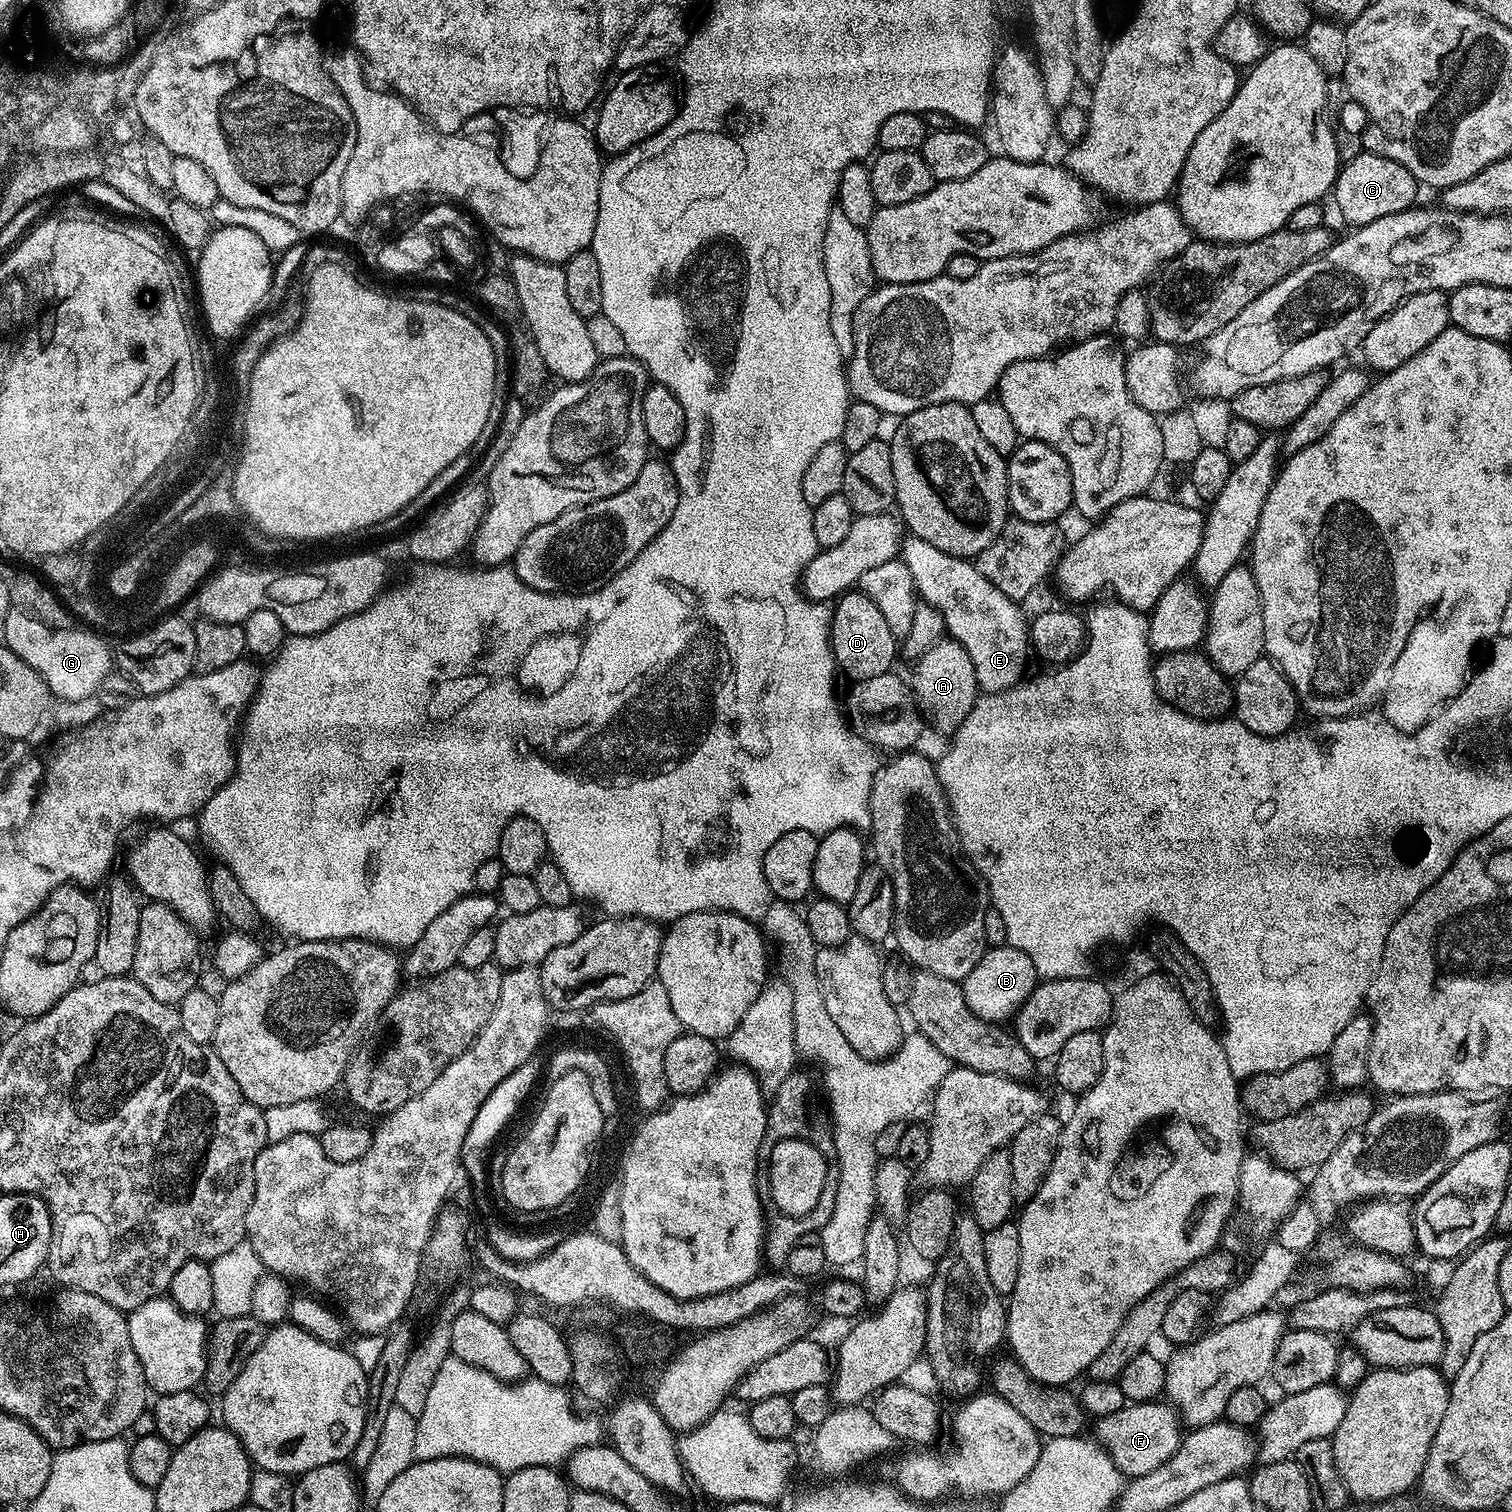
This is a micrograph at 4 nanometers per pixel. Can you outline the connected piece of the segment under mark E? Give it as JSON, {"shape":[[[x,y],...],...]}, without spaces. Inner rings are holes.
{"shape":[[[911,534],[903,537],[898,552],[914,578],[919,599],[942,614],[947,635],[970,654],[977,685],[989,693],[1021,683],[1030,657],[1030,624],[1020,613],[1021,605],[1006,598],[994,582],[986,582],[971,559],[947,556]]]}

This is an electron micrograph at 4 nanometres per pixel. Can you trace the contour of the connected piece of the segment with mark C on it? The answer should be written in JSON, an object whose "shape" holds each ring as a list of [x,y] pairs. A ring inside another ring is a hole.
{"shape":[[[1363,151],[1358,158],[1347,161],[1336,176],[1334,197],[1336,208],[1348,226],[1369,224],[1378,218],[1386,218],[1390,214],[1406,212],[1417,203],[1416,188],[1418,182],[1406,166],[1394,162],[1385,156],[1370,151]]]}

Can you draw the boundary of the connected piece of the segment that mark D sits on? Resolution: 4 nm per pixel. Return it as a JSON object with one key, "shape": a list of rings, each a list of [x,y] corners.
{"shape":[[[859,590],[845,592],[835,601],[831,614],[832,659],[835,660],[837,669],[849,676],[849,681],[878,678],[878,674],[893,671],[892,663],[898,660],[898,638],[890,634],[890,626],[886,626],[886,618],[882,618],[878,606],[870,602],[866,593]]]}

